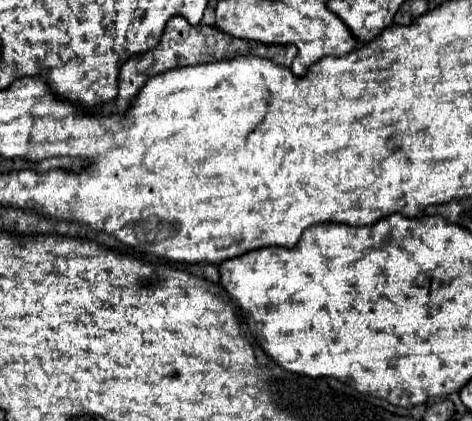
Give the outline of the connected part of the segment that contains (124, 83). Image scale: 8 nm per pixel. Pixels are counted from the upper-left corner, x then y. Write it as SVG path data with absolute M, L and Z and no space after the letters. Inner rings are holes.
M171 17L165 33L159 41L159 45L143 55L135 55L131 59L127 59L127 63L123 63L121 73L119 73L119 95L117 99L113 99L109 105L97 107L95 111L107 115L107 113L123 113L131 99L135 97L135 93L139 93L139 89L145 85L145 81L157 73L163 73L167 69L175 69L175 67L183 67L183 65L197 65L197 63L213 63L213 61L223 61L223 59L233 59L239 55L257 55L257 57L265 57L277 65L285 65L291 67L293 57L297 55L297 47L295 45L265 45L265 43L253 43L253 41L243 41L243 39L235 39L223 31L219 31L217 27L207 27L207 25L191 25L187 23L187 19L183 17Z

